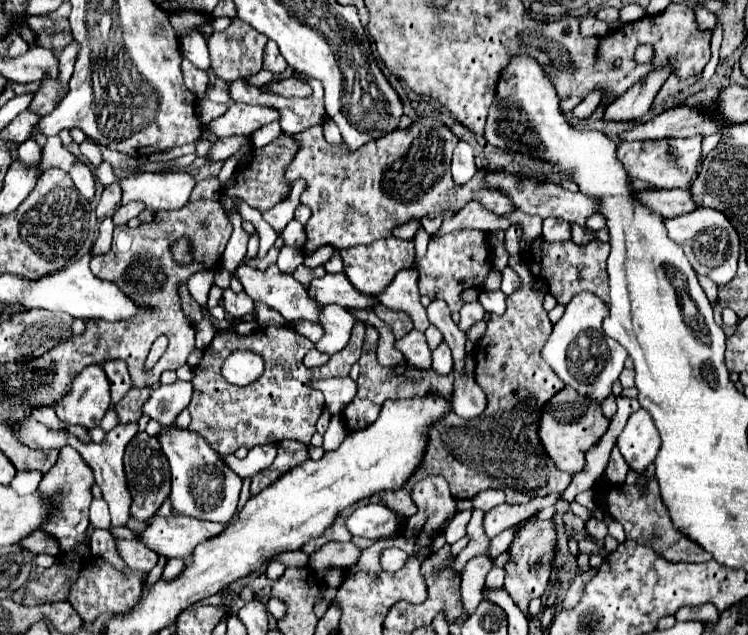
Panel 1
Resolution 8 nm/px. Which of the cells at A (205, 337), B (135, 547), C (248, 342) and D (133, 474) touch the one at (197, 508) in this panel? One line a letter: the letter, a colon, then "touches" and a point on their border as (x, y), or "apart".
A: apart
B: apart
C: touches (206, 441)
D: touches (168, 463)

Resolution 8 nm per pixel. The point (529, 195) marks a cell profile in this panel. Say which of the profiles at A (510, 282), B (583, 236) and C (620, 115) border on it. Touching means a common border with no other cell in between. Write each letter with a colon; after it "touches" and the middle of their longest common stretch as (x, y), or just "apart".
A: apart
B: touches (578, 224)
C: apart

